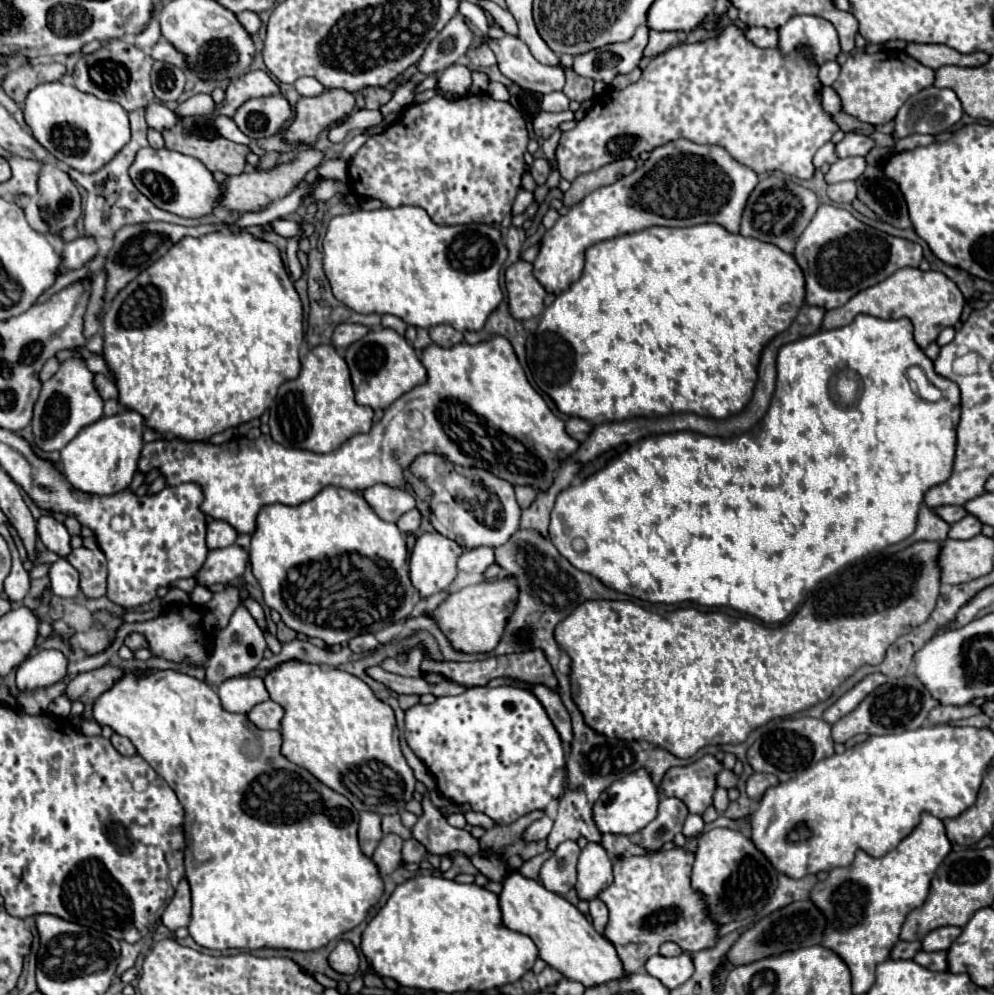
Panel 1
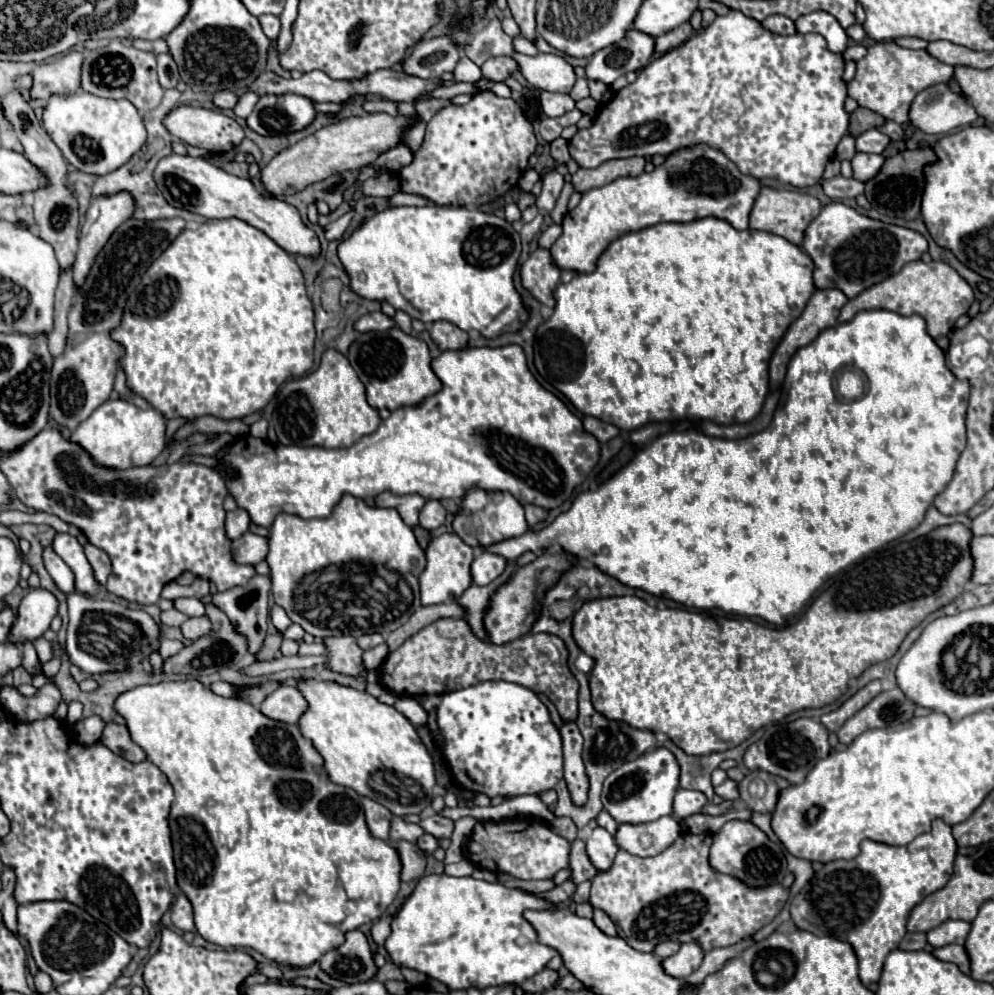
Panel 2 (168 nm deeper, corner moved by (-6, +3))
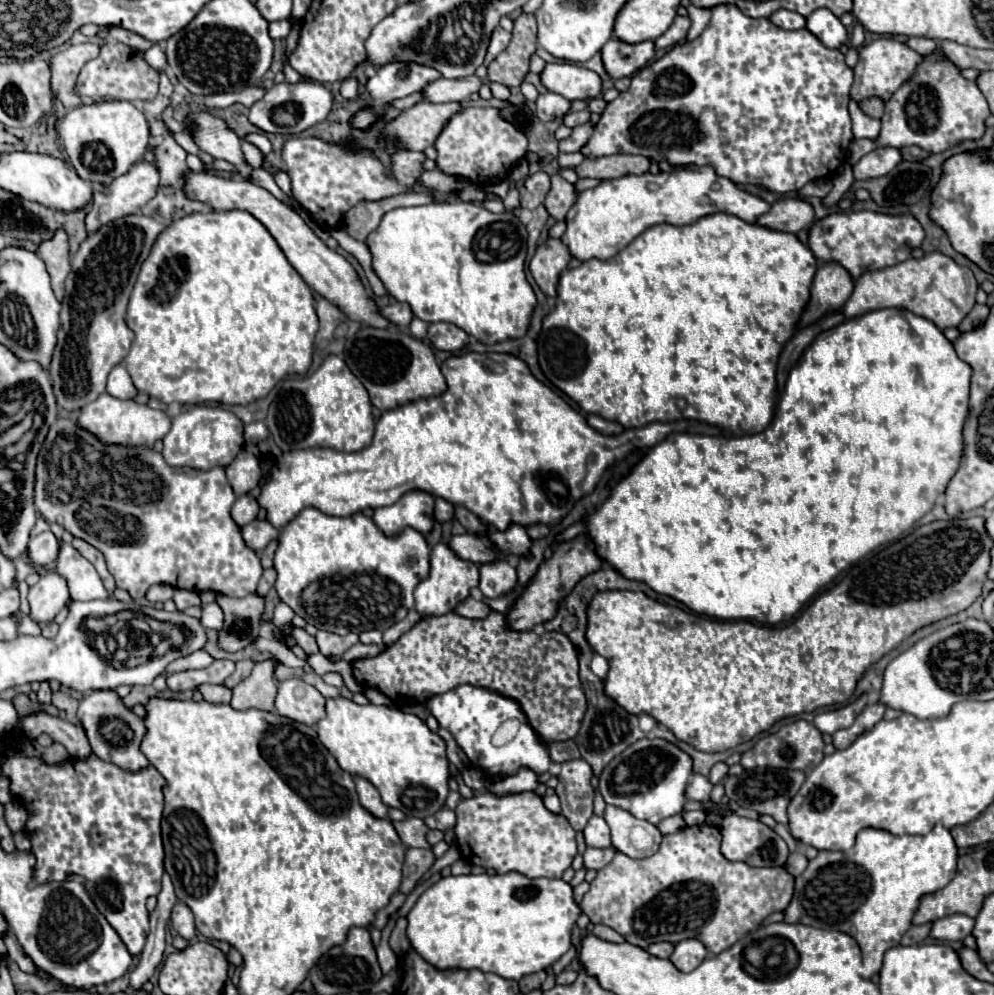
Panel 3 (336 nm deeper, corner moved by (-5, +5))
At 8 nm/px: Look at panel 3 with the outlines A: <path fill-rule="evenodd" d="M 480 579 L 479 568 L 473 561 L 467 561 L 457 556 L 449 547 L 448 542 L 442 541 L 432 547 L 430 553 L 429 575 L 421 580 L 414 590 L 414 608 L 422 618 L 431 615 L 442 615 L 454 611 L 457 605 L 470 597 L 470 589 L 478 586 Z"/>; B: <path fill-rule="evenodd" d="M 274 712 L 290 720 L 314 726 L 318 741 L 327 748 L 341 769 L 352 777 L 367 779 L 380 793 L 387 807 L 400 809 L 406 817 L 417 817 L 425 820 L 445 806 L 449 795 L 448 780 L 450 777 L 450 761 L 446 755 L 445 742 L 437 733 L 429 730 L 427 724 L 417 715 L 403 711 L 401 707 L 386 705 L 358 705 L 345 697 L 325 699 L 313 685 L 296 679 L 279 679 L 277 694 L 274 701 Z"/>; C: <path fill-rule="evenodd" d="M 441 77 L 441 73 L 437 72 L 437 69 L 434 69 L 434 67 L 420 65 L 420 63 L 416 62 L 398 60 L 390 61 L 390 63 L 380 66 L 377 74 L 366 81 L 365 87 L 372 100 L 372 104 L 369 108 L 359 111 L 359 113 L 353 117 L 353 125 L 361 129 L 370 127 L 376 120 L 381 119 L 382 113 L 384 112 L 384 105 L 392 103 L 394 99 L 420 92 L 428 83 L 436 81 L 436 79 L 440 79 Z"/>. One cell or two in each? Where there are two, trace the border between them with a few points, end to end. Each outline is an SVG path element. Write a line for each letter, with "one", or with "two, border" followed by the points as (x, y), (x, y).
A: one
B: two, border (326, 699), (324, 704), (325, 713), (314, 725)
C: one

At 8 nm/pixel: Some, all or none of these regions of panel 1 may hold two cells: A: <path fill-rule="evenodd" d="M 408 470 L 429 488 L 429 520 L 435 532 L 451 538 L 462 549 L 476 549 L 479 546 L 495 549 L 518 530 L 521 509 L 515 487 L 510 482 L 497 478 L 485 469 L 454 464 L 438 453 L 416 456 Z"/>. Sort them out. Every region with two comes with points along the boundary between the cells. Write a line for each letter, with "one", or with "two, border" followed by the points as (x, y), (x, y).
A: one

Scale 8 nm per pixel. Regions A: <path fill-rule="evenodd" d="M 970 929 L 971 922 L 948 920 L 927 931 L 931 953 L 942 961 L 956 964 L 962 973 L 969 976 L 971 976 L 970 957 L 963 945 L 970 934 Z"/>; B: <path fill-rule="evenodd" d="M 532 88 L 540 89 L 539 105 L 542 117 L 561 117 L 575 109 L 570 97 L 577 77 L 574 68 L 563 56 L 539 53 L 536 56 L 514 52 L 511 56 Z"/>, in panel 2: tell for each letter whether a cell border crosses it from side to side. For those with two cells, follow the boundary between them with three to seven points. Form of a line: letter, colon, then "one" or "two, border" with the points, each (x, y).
A: two, border (962, 946), (951, 943), (931, 949)
B: two, border (541, 90), (555, 91), (569, 94)

